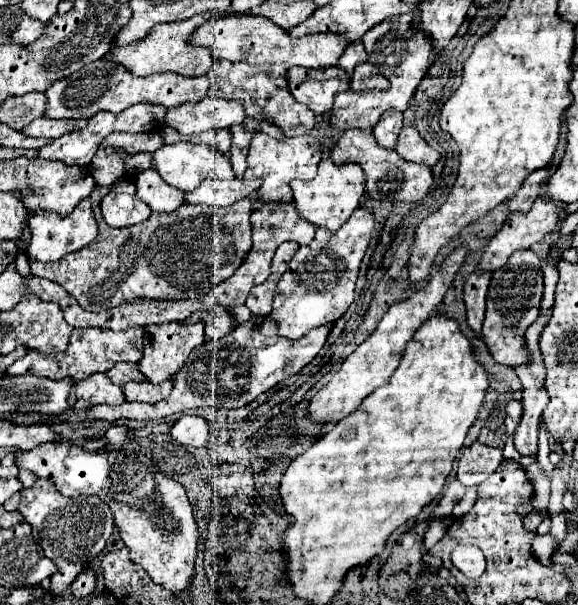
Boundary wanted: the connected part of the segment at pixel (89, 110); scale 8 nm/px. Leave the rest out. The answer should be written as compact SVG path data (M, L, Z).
M95 61L65 79L53 81L53 85L45 91L47 105L43 117L49 119L91 119L99 111L121 113L135 103L151 103L163 105L167 109L177 107L181 103L197 103L207 97L209 81L207 77L179 77L175 73L157 73L151 77L135 77L127 73L123 65L115 65L113 61Z

